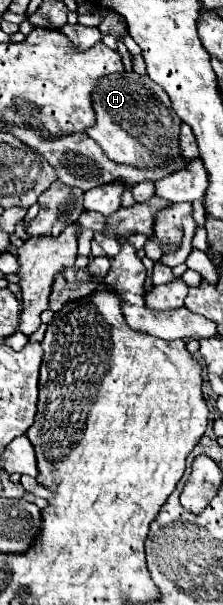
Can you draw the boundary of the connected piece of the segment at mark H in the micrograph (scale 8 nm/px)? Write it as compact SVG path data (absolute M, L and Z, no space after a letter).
M134 72L104 76L92 92L92 104L96 122L86 128L86 134L102 146L110 160L138 168L156 168L164 162L158 162L158 158L180 158L178 128L182 122L172 108L170 96L148 76Z

